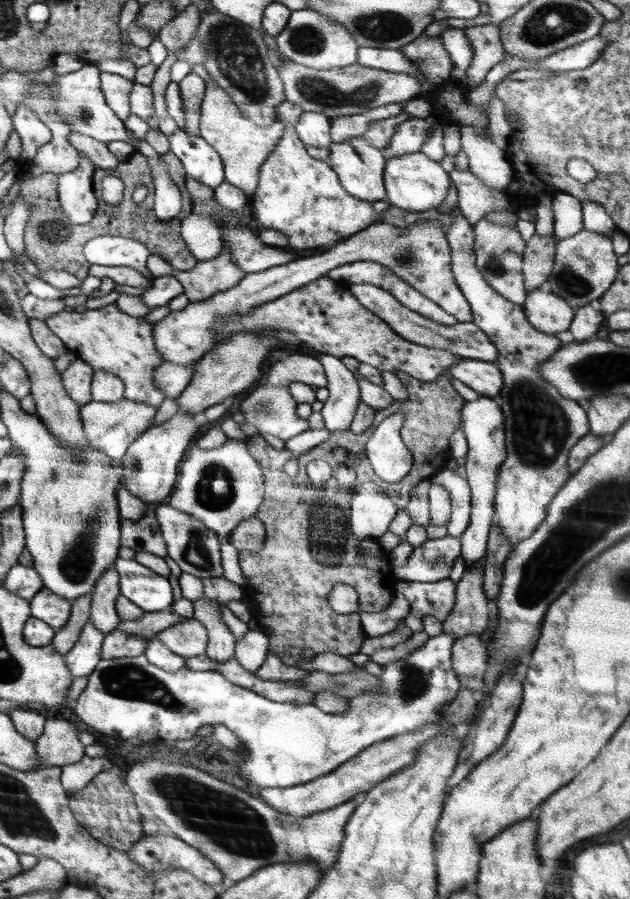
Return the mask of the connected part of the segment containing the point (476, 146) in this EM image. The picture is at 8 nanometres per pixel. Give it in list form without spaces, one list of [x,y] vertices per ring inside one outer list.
[[[463,126],[460,134],[461,151],[469,162],[468,170],[490,188],[506,189],[513,181],[513,168],[506,149],[500,149],[489,138],[480,136],[473,126]]]

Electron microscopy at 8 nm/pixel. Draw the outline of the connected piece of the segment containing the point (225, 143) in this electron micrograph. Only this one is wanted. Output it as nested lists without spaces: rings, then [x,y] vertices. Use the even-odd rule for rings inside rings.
[[[213,79],[205,83],[205,95],[201,104],[201,117],[199,120],[199,136],[221,157],[225,182],[236,186],[246,193],[250,202],[256,192],[260,168],[266,158],[276,149],[285,125],[280,120],[274,121],[270,126],[258,126],[238,110],[238,107],[228,93],[218,86]]]

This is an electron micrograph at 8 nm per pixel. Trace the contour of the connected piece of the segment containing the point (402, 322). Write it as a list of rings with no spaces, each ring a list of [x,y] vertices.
[[[368,284],[351,285],[350,293],[352,293],[358,302],[378,315],[396,334],[402,336],[406,340],[425,346],[428,348],[439,348],[440,350],[447,350],[453,352],[462,359],[476,359],[483,361],[495,361],[498,356],[498,349],[490,340],[487,334],[481,331],[473,322],[460,322],[454,326],[444,326],[444,324],[437,323],[431,318],[422,316],[418,312],[411,311],[406,308],[393,294],[386,292],[378,286]]]

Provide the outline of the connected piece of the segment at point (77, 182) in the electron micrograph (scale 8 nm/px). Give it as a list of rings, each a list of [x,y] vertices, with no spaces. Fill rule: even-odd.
[[[78,153],[78,167],[73,173],[58,178],[57,187],[60,188],[60,202],[64,215],[73,225],[83,225],[96,215],[96,208],[100,200],[93,192],[93,175],[96,171],[94,164],[88,157]]]

